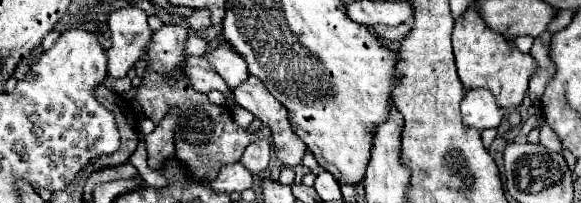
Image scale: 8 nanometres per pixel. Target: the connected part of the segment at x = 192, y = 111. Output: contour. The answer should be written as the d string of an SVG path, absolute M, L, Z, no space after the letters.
M162 26L152 36L146 56L158 56L158 64L154 64L154 70L146 70L136 98L142 104L146 118L150 118L154 124L158 124L170 112L170 108L178 108L180 116L174 130L176 160L194 180L214 180L222 166L240 160L250 142L266 140L268 144L272 144L272 134L266 126L262 126L258 134L250 134L246 128L240 128L232 120L232 114L226 106L214 106L206 94L196 92L190 82L186 82L186 74L182 74L182 62L186 60L186 38L188 30L180 26Z

